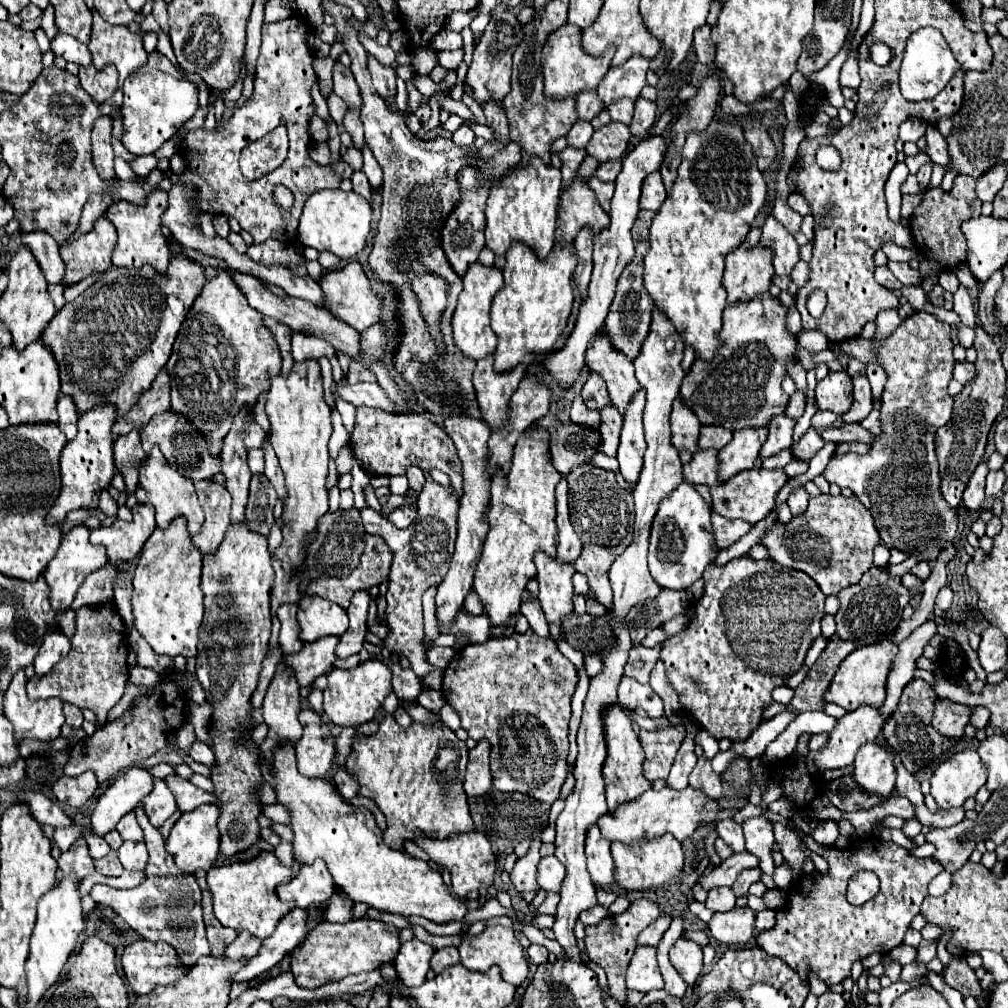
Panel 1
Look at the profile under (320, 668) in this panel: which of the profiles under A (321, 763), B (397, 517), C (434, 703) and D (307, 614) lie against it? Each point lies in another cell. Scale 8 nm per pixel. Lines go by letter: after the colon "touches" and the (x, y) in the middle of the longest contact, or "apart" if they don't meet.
A: apart
B: apart
C: apart
D: touches (321, 637)

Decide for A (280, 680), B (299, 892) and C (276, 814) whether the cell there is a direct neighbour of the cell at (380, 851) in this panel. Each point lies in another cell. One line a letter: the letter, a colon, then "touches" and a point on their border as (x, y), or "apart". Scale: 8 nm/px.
A: touches (275, 748)
B: touches (326, 867)
C: touches (287, 811)

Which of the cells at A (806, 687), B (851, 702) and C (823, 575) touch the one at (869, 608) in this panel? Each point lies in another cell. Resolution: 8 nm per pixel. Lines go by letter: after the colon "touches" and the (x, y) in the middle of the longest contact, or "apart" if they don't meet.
A: touches (846, 639)
B: touches (871, 643)
C: touches (856, 582)

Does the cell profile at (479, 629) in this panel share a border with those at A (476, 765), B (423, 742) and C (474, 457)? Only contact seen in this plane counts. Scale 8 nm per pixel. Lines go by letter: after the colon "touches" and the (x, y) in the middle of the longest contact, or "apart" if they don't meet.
A: apart
B: apart
C: touches (452, 619)

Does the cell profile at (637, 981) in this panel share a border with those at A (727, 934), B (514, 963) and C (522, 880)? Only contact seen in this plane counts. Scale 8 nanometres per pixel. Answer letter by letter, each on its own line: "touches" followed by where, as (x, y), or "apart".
A: apart
B: apart
C: apart

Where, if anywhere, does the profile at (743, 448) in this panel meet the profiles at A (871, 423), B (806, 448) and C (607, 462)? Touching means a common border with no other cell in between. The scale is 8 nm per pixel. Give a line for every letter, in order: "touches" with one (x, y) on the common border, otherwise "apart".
A: apart
B: apart
C: apart

